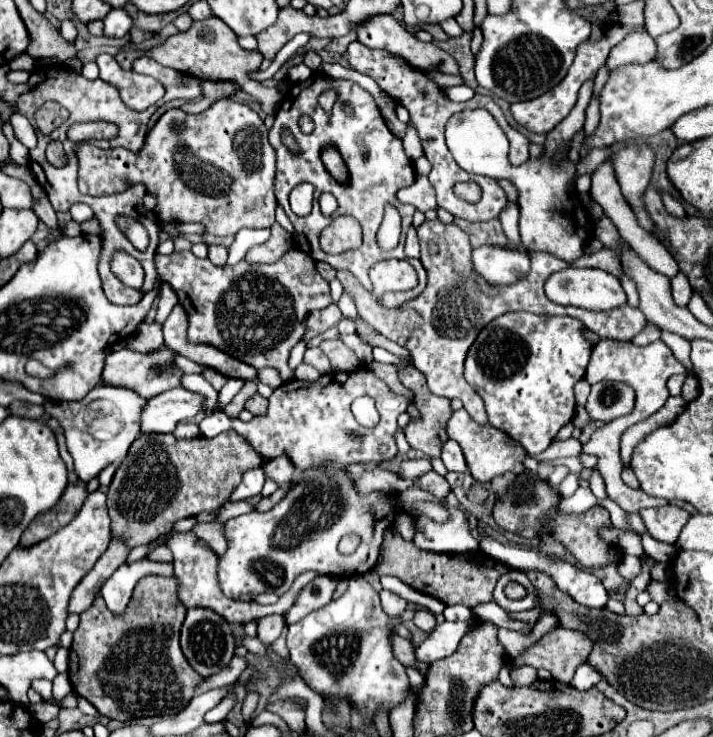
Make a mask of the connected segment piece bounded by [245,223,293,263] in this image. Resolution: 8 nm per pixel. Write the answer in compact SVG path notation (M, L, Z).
M275 223L271 227L271 239L265 245L257 245L249 249L245 255L245 261L247 263L275 263L291 247L293 247L291 235L279 223Z

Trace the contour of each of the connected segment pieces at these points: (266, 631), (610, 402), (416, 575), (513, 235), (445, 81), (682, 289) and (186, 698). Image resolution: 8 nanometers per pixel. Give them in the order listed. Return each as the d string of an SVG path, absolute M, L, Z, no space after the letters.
M283 615L261 617L257 621L257 637L261 639L263 645L271 645L281 635L283 627L285 627L285 617Z
M595 383L587 399L587 413L591 419L605 423L631 413L635 405L635 391L623 383Z
M395 529L385 533L385 541L379 547L379 561L375 571L379 575L395 575L409 587L437 597L445 605L465 605L475 609L481 603L493 601L493 587L497 579L511 571L511 567L495 561L493 557L485 555L483 551L469 551L469 553L425 553L413 545L413 541L405 541L399 537Z
M507 203L505 205L505 209L503 209L503 213L499 215L499 221L501 221L501 225L503 225L503 231L505 231L505 235L509 237L509 241L513 243L513 247L517 249L521 249L521 251L525 251L527 253L527 249L523 249L523 245L519 243L519 229L517 229L517 219L519 219L519 207L517 207L517 203Z
M437 71L429 72L428 75L431 79L433 79L433 81L435 81L435 83L437 83L437 85L439 85L441 89L464 84L464 80L460 74L448 75Z
M677 273L677 277L671 279L673 283L673 299L677 305L687 305L687 301L691 299L691 285L687 281L687 277L683 273Z
M149 575L147 579L141 579L135 587L135 593L131 597L131 605L127 607L127 613L123 617L111 617L107 613L103 599L97 595L93 605L83 611L81 625L73 633L73 645L69 655L69 679L73 683L73 689L91 701L97 711L109 719L117 721L129 721L137 717L153 717L153 715L177 715L167 711L183 711L187 703L193 699L197 685L203 681L203 677L187 663L187 659L181 653L179 647L179 629L185 619L185 605L179 601L179 581L177 577L159 577Z

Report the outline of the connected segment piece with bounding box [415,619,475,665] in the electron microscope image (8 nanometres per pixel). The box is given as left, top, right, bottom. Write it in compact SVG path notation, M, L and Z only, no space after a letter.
M473 619L471 621L457 621L457 623L441 623L433 629L433 633L415 649L415 659L419 663L433 663L435 659L447 657L451 653L455 653L461 637L473 627Z

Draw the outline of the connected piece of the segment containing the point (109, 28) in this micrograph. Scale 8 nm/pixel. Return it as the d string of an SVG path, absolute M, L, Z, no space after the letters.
M123 7L111 9L103 21L105 21L105 37L123 37L127 35L127 29L133 27L133 19Z

